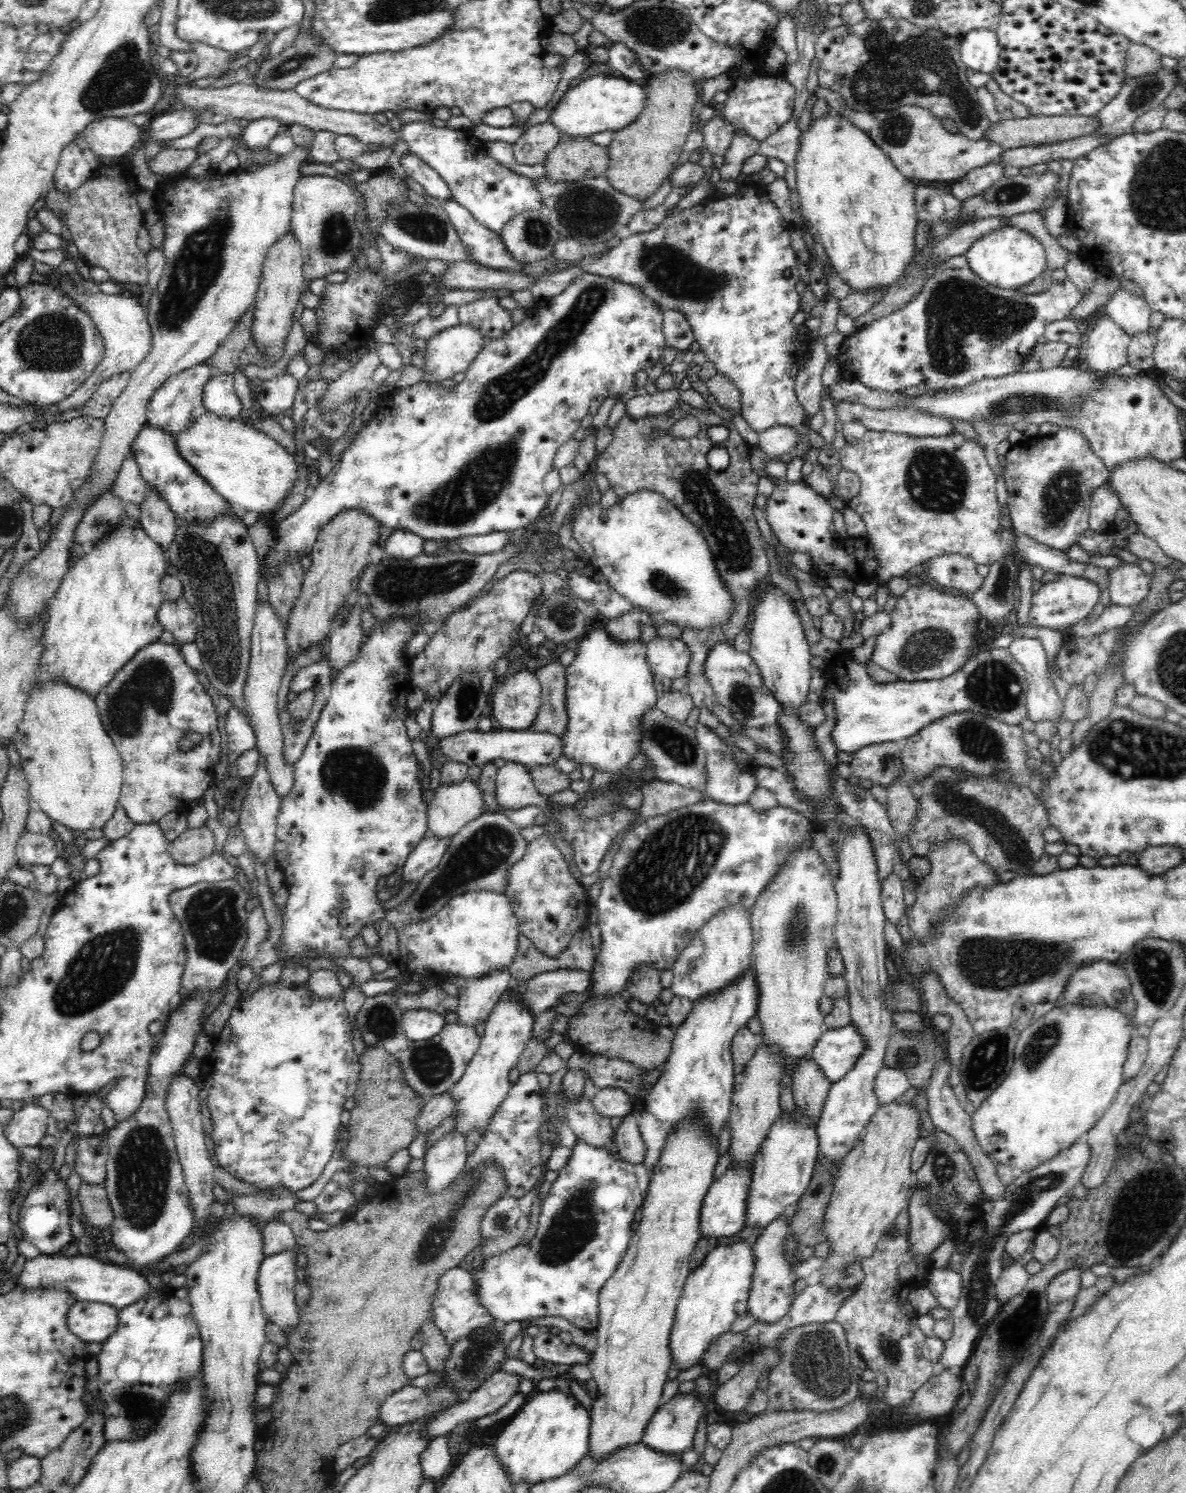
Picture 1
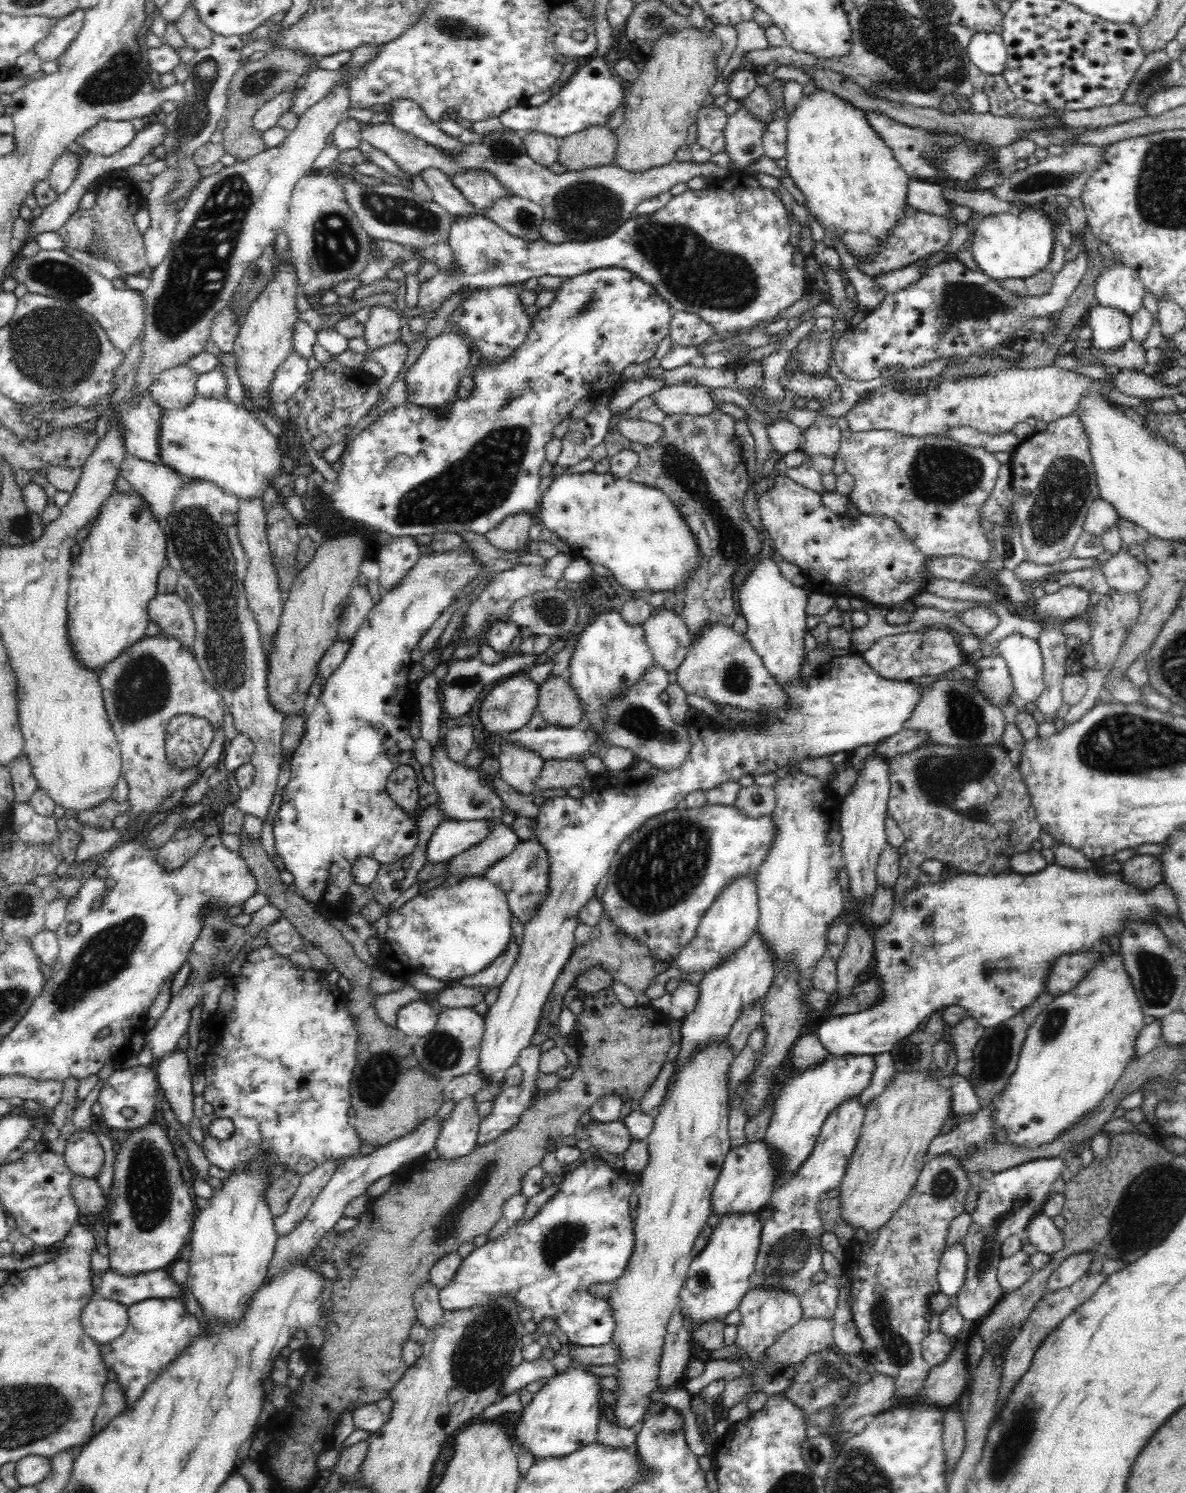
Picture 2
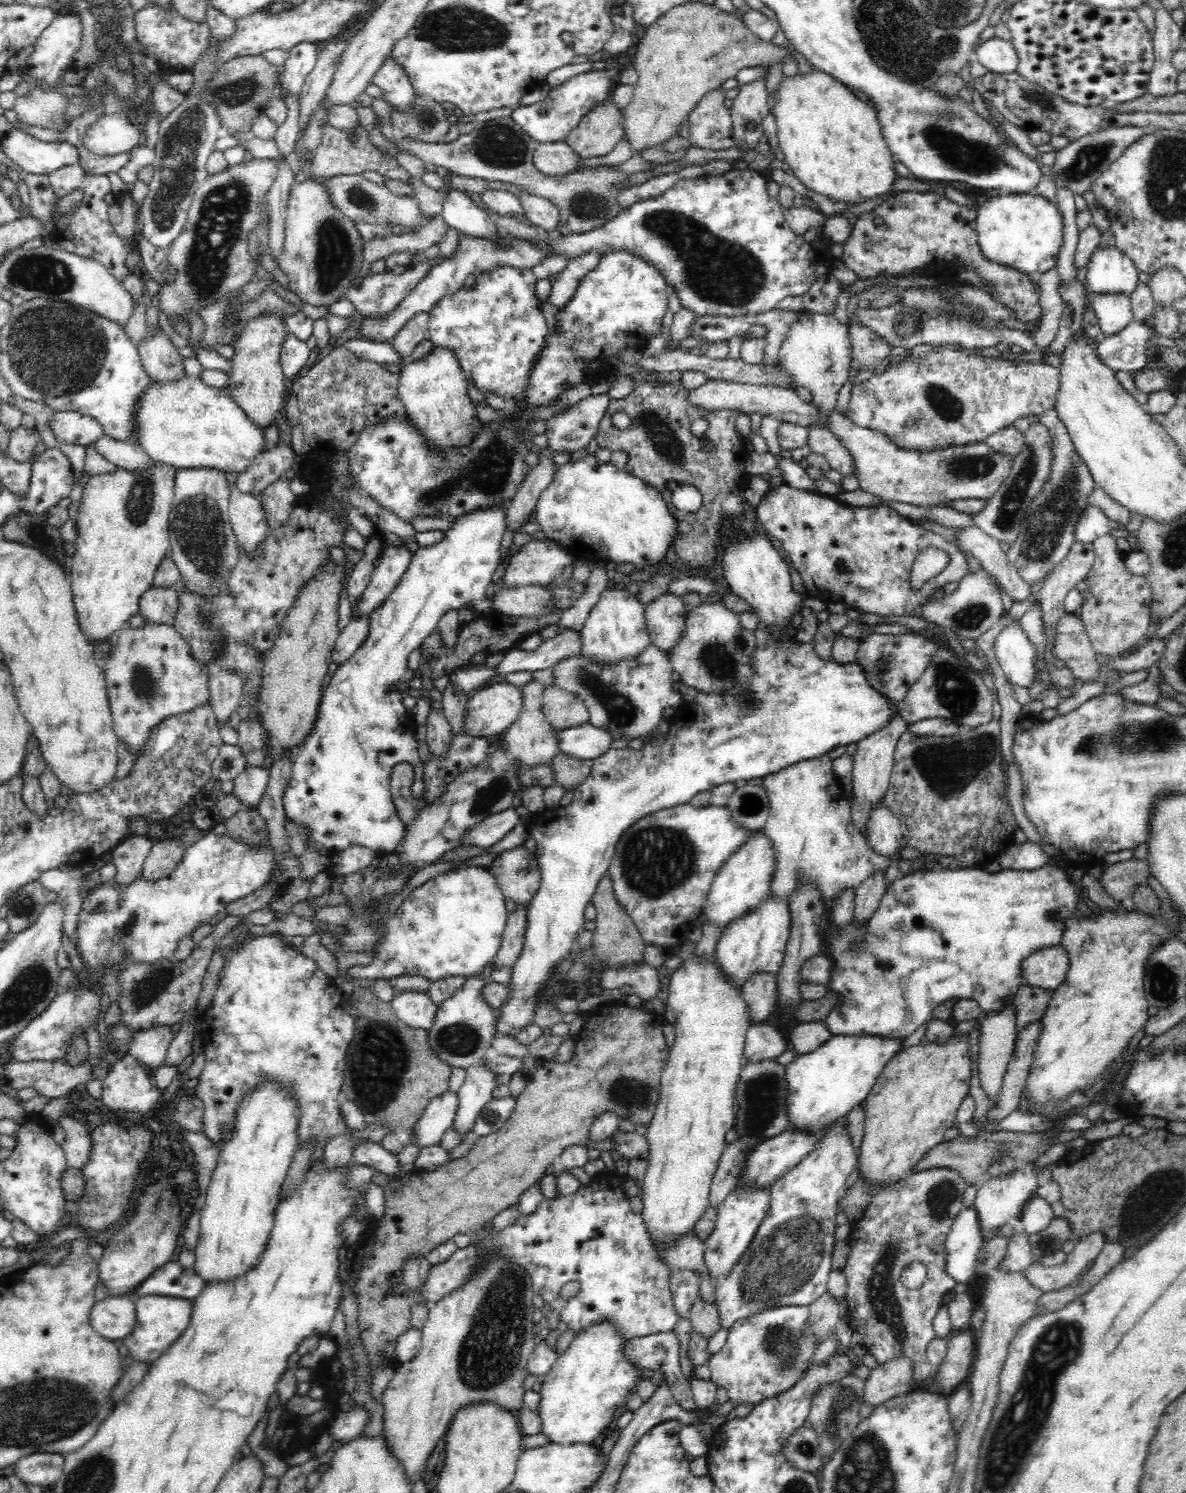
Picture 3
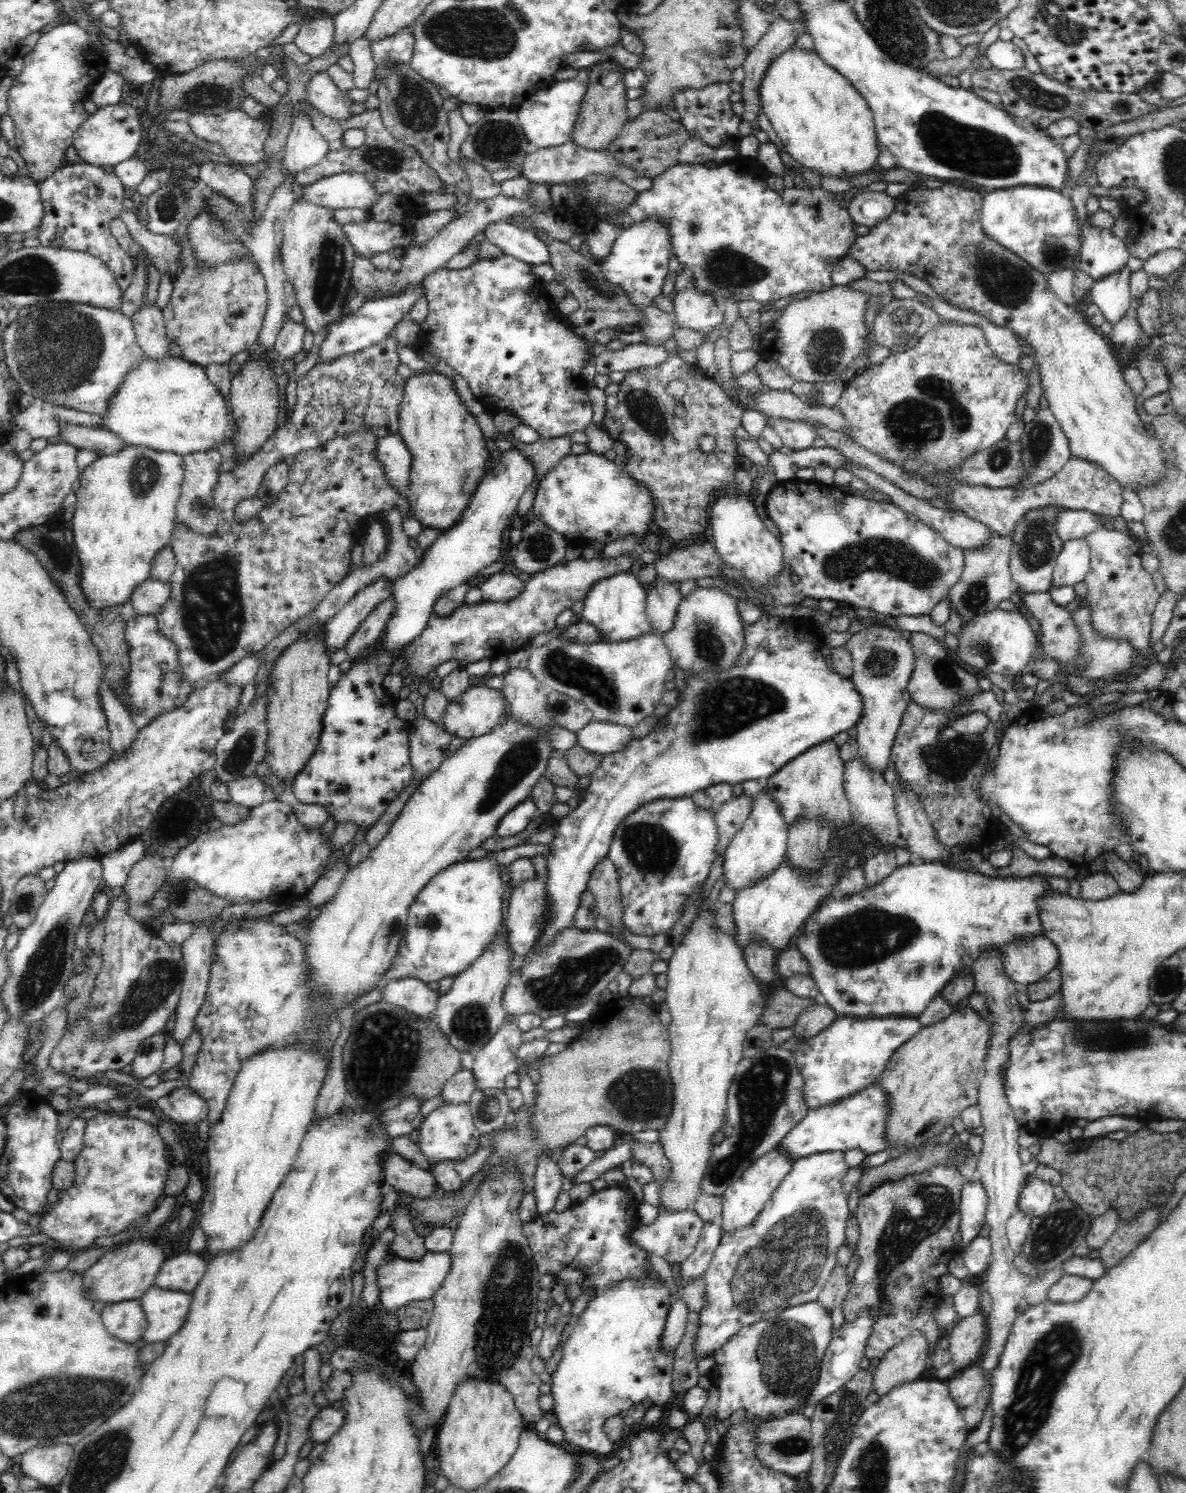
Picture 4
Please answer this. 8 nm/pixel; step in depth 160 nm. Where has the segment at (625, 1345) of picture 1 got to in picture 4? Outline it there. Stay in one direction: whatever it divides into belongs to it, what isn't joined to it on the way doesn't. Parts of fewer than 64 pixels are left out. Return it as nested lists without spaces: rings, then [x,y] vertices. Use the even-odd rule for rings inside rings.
[[[704,910],[690,926],[682,942],[675,948],[668,962],[668,982],[664,999],[671,1012],[669,1039],[671,1052],[668,1059],[668,1074],[672,1085],[671,1114],[664,1126],[658,1130],[658,1144],[662,1147],[670,1168],[662,1180],[656,1180],[660,1200],[658,1207],[680,1212],[692,1210],[694,1203],[702,1194],[701,1184],[709,1164],[711,1150],[715,1145],[712,1136],[722,1130],[728,1114],[728,1089],[732,1084],[744,1052],[746,1033],[760,1023],[764,1012],[763,990],[755,982],[747,968],[744,955],[734,943],[732,936],[716,931],[712,920],[714,913]]]

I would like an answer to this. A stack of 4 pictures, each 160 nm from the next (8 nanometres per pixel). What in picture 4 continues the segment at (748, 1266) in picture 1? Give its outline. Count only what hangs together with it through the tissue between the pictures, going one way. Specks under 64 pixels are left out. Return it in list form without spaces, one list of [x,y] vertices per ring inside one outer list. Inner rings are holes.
[[[776,1149],[771,1150],[762,1158],[756,1159],[752,1166],[745,1170],[745,1173],[728,1190],[724,1191],[720,1214],[722,1235],[726,1233],[731,1235],[736,1229],[745,1229],[753,1224],[758,1214],[762,1212],[766,1202],[770,1200],[772,1193],[778,1188],[782,1178],[790,1172],[792,1163],[788,1153],[776,1151]]]

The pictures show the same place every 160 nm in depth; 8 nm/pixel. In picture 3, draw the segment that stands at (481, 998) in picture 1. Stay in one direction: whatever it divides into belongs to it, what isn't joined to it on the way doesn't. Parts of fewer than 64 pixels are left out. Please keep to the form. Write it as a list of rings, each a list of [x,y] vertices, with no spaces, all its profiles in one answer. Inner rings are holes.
[[[517,908],[514,914],[507,916],[499,951],[493,958],[493,970],[512,967],[517,962],[522,950],[524,930],[526,930],[527,908]]]

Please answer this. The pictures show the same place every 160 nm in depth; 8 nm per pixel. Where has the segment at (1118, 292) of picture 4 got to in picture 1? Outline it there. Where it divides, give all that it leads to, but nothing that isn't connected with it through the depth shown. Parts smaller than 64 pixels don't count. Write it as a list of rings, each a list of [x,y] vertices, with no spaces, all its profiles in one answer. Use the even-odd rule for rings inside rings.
[[[1096,314],[1083,356],[1091,370],[1108,373],[1127,364],[1127,349],[1131,336],[1122,331],[1110,317]]]

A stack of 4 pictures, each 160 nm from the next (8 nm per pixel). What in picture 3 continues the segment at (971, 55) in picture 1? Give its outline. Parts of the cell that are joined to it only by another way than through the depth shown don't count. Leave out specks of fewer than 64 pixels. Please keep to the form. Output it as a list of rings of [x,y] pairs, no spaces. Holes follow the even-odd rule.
[[[994,36],[978,43],[973,51],[974,58],[986,67],[988,72],[1008,74],[1016,70],[1018,55],[1011,41]]]

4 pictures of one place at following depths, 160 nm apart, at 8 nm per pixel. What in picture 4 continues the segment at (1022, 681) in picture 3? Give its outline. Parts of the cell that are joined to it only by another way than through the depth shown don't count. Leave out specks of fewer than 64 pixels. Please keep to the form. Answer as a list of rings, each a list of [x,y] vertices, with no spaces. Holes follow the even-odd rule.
[[[999,607],[992,612],[980,615],[972,624],[962,627],[959,648],[950,649],[948,653],[959,662],[966,662],[974,668],[986,668],[990,672],[999,672],[1016,679],[1026,672],[1026,668],[1035,651],[1036,635],[1026,618],[1017,610],[1006,612]]]

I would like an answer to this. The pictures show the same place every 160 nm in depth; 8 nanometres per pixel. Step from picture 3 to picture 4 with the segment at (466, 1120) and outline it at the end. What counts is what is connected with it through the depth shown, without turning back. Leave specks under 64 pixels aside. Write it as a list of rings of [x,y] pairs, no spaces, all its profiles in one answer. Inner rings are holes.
[[[505,1023],[474,1055],[472,1079],[474,1092],[504,1090],[508,1074],[516,1072],[516,1052],[522,1044],[517,1023]]]

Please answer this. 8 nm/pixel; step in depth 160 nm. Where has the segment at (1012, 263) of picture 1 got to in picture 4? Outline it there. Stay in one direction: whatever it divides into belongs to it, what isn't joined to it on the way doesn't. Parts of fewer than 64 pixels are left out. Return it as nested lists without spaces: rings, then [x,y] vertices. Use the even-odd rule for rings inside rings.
[[[1022,185],[988,192],[983,197],[979,221],[982,225],[982,231],[986,233],[988,239],[994,240],[1004,249],[1008,249],[1011,253],[1022,258],[1032,268],[1040,271],[1046,280],[1056,270],[1070,268],[1074,258],[1081,251],[1080,243],[1078,243],[1076,210],[1072,205],[1071,197],[1066,197],[1060,191],[1051,188]]]

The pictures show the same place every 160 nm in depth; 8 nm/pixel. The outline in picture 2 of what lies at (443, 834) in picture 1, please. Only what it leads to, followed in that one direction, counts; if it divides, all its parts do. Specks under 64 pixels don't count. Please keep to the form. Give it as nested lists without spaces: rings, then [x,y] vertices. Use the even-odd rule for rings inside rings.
[[[443,744],[433,750],[430,766],[432,766],[435,776],[433,785],[437,792],[436,806],[444,819],[450,821],[488,821],[492,818],[501,818],[502,810],[505,809],[504,803],[487,785],[481,783],[477,768],[471,769],[452,763],[452,760],[446,757]]]

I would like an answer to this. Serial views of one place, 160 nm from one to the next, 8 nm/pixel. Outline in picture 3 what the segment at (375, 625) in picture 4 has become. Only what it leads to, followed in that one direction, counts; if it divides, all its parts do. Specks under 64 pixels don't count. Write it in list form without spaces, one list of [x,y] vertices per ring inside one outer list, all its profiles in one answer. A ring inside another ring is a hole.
[[[362,615],[356,620],[350,620],[337,637],[330,654],[330,662],[334,662],[336,665],[346,662],[358,650],[368,634],[368,615]]]

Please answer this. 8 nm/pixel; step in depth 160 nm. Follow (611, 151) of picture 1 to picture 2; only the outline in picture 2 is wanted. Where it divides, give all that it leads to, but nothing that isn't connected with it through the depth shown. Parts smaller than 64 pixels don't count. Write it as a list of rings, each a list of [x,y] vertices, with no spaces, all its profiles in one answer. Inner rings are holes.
[[[684,29],[655,40],[653,50],[641,67],[640,76],[630,86],[630,94],[624,104],[625,114],[622,124],[615,130],[618,139],[617,154],[613,164],[629,173],[643,173],[659,166],[670,164],[680,148],[687,145],[688,128],[697,122],[702,102],[716,82],[716,54],[720,51],[720,39],[712,33],[706,35],[698,29]]]

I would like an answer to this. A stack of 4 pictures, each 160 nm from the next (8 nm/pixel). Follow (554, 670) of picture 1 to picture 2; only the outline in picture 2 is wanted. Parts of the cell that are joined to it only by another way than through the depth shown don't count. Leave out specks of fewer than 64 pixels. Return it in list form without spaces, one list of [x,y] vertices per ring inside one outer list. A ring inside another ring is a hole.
[[[565,673],[548,674],[539,684],[537,710],[553,727],[572,728],[582,720],[582,709]]]

